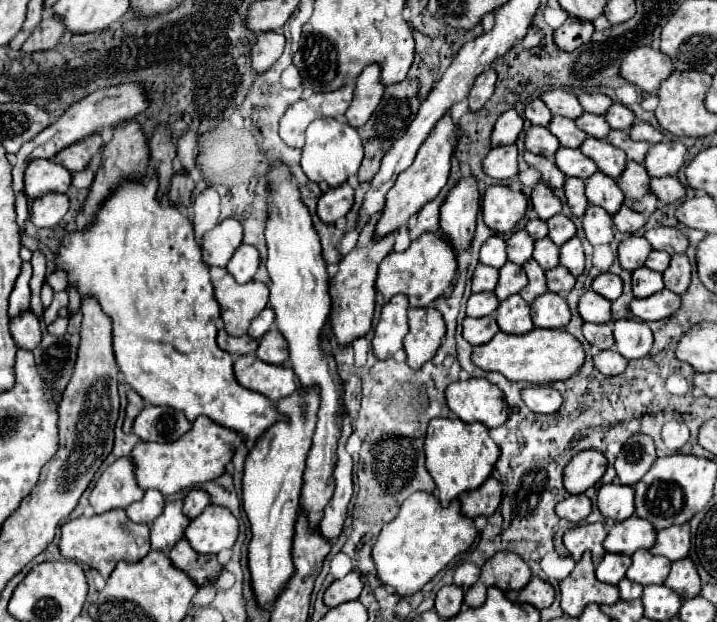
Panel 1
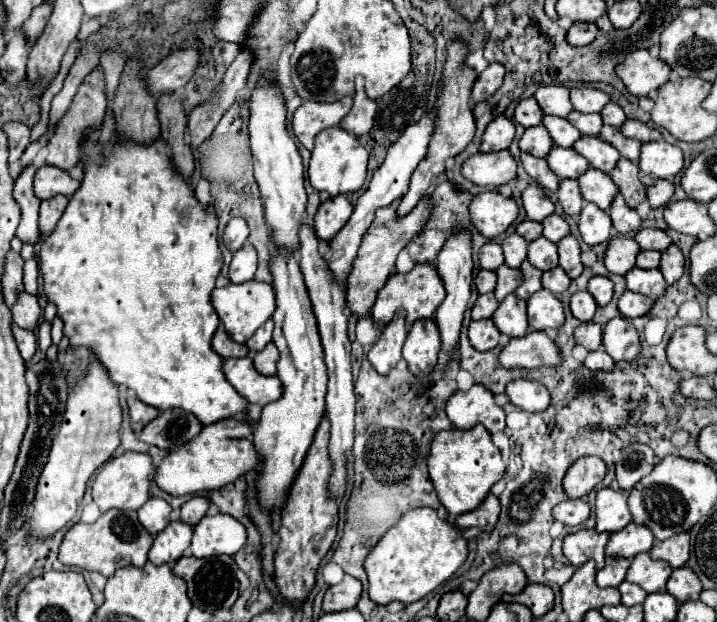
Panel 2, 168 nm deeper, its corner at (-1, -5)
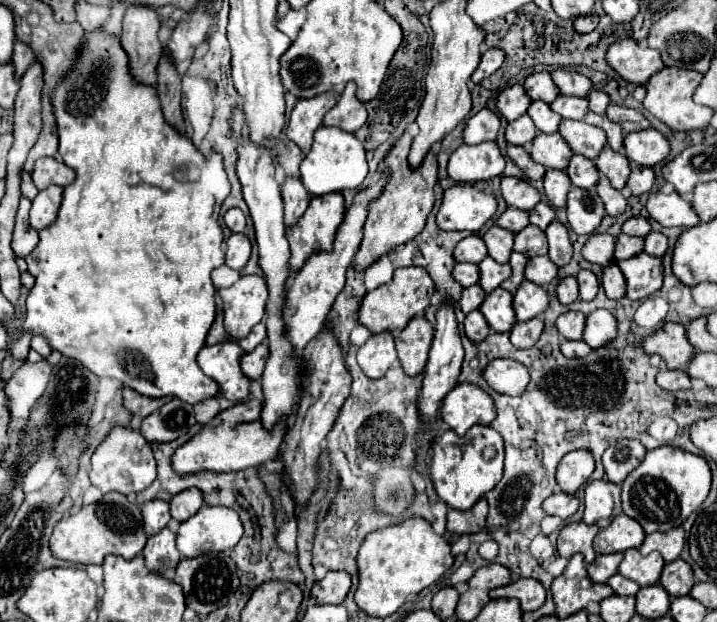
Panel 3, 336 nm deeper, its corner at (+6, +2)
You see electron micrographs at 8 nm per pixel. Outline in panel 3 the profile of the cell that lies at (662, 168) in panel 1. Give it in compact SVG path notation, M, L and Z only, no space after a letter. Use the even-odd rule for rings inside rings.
M648 127L644 131L624 135L624 153L630 161L638 165L654 167L656 163L662 163L668 157L670 145L660 131Z

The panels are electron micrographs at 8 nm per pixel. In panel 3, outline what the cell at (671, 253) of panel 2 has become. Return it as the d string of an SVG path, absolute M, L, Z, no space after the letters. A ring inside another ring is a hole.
M652 231L644 237L644 251L654 257L662 257L666 253L666 247L668 247L668 239L658 231Z

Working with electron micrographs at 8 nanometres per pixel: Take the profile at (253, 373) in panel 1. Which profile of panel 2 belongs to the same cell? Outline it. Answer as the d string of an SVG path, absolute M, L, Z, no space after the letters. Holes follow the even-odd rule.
M251 358L241 360L225 360L223 364L225 378L231 382L231 386L245 396L251 404L265 406L269 402L275 402L283 394L283 384L277 376L263 376L253 368Z

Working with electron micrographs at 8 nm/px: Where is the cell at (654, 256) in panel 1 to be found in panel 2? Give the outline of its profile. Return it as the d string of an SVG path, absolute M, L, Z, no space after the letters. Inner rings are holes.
M643 250L637 256L637 268L645 268L645 270L659 268L659 262L661 262L661 252L657 250Z

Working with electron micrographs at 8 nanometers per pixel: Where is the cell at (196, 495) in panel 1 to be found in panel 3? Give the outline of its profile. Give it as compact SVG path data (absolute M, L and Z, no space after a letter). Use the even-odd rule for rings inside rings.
M186 489L182 493L178 493L172 501L170 501L170 513L176 521L186 521L192 515L198 513L198 509L202 507L202 491L200 489Z

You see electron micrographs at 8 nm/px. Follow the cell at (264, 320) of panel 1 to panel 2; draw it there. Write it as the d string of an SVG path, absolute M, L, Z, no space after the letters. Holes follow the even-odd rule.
M269 318L255 334L253 334L253 338L247 342L247 346L251 348L251 350L261 350L261 348L265 348L269 342L271 342L271 332L273 332L273 320Z

